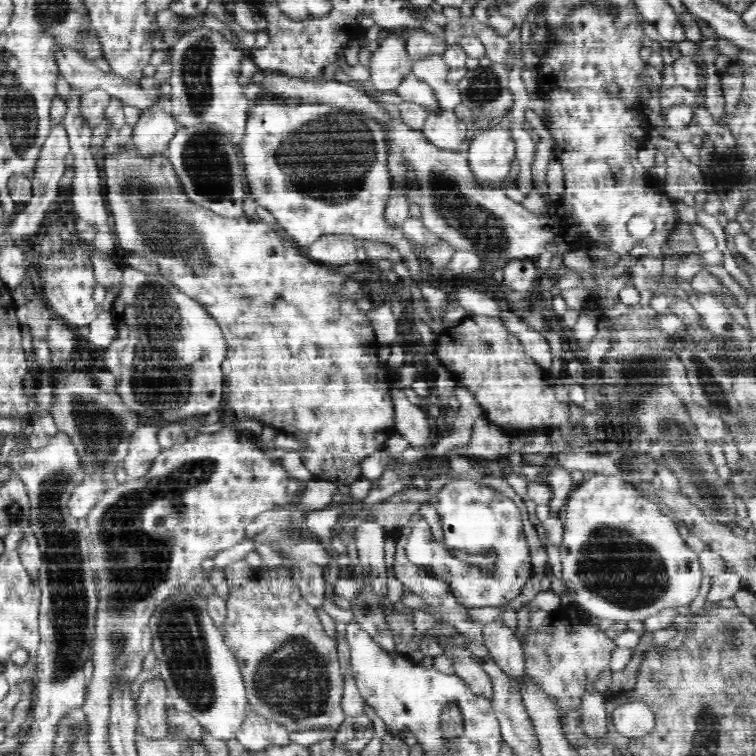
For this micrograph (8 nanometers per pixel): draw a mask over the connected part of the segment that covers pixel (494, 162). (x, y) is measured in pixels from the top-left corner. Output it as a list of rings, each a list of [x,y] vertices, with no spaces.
[[[500,124],[491,129],[484,128],[482,132],[477,132],[471,145],[466,147],[470,171],[478,183],[503,187],[516,154],[511,132],[511,128],[506,129]]]

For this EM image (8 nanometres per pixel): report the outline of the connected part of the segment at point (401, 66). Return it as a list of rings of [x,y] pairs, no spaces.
[[[390,31],[382,35],[379,47],[369,59],[369,82],[373,91],[392,94],[410,74],[413,62],[406,52],[406,41],[402,32]]]

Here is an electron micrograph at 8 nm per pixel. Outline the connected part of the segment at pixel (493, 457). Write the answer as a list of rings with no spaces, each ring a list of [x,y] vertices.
[[[480,418],[473,425],[474,432],[470,442],[465,446],[466,454],[469,456],[482,456],[490,462],[498,464],[509,454],[511,437],[504,433],[500,427]]]

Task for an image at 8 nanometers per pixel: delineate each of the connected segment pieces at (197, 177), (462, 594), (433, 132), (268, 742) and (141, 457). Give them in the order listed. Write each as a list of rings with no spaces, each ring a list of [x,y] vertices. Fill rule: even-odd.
[[[203,122],[192,128],[177,128],[166,154],[192,202],[218,216],[239,218],[245,216],[243,203],[248,191],[245,182],[246,170],[242,157],[234,151],[234,145],[228,138],[230,137],[226,137],[226,133],[220,132],[219,127]]]
[[[470,480],[448,482],[430,502],[434,504],[444,528],[444,546],[435,540],[418,540],[418,532],[412,529],[411,535],[406,538],[406,555],[411,564],[429,567],[438,578],[447,580],[450,592],[466,608],[504,606],[512,598],[516,598],[528,578],[533,575],[520,508],[512,500],[502,498],[492,488],[480,486]],[[454,546],[464,548],[472,554],[494,552],[496,561],[490,574],[482,569],[478,570],[478,564],[463,562],[462,556],[444,556],[446,548]]]
[[[442,110],[441,113],[429,113],[422,131],[424,137],[437,148],[447,149],[448,151],[458,151],[464,146],[465,138],[467,138],[468,130],[466,125],[460,118],[456,117],[454,110]]]
[[[248,712],[246,720],[236,732],[236,740],[244,745],[246,750],[260,751],[272,745],[290,743],[290,731],[281,724],[268,720],[256,712]]]
[[[140,422],[139,428],[132,434],[132,440],[129,442],[130,450],[124,459],[124,468],[130,476],[142,478],[150,470],[154,459],[162,450],[158,446],[159,430],[156,424],[148,426]]]

